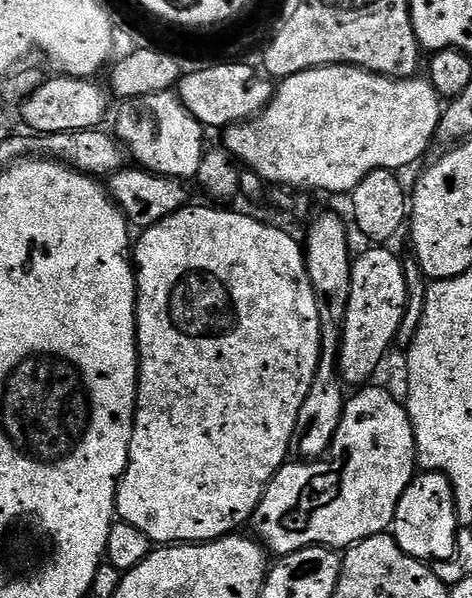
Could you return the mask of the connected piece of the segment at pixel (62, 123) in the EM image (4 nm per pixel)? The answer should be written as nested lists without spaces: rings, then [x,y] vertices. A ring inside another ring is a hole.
[[[59,74],[58,79],[47,78],[20,104],[22,119],[31,132],[51,135],[65,131],[101,128],[110,111],[110,99],[105,86],[97,87],[90,79],[76,79],[73,75]],[[107,95],[107,96],[106,96]],[[110,98],[110,99],[109,99]]]

